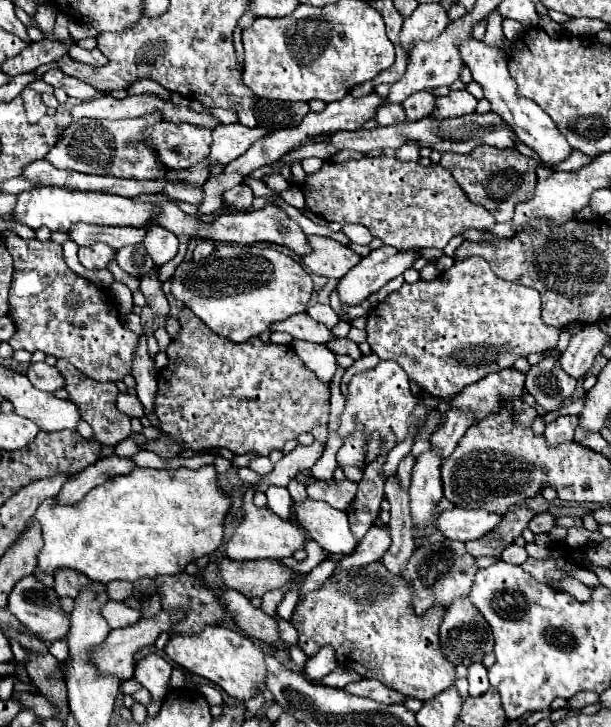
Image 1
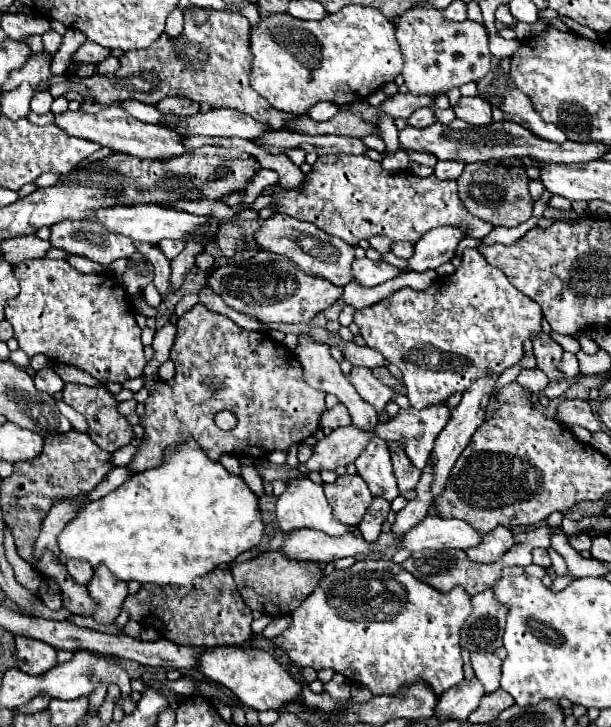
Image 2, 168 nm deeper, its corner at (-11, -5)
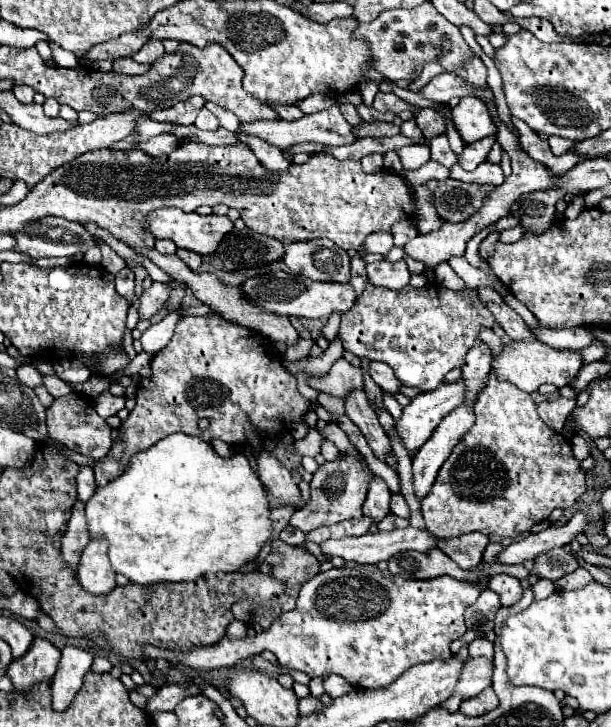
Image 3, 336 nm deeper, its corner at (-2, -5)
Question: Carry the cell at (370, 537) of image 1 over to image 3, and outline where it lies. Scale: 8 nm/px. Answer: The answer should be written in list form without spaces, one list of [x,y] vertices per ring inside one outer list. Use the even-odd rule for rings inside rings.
[[[464,405],[456,407],[452,413],[448,413],[442,419],[442,423],[432,433],[432,437],[412,457],[414,493],[418,499],[424,499],[430,493],[438,469],[472,425],[474,425],[474,413]]]

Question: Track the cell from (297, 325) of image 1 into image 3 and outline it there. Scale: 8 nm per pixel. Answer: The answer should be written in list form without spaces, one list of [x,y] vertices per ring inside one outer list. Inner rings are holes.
[[[370,361],[368,373],[370,373],[370,377],[376,381],[376,385],[380,385],[384,391],[388,391],[388,393],[398,393],[400,381],[394,377],[390,365],[386,365],[386,363],[382,363],[382,361]]]

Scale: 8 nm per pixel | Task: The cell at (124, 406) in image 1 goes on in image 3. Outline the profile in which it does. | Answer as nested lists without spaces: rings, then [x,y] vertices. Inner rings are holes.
[[[104,391],[100,397],[94,399],[94,409],[100,417],[106,419],[116,415],[120,409],[124,409],[124,403],[126,403],[126,397],[114,397],[108,391]]]

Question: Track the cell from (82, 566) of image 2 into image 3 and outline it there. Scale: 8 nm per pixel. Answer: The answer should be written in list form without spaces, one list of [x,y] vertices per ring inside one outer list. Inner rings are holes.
[[[76,503],[72,509],[72,517],[62,537],[62,559],[68,561],[70,569],[78,567],[80,553],[88,545],[88,527],[84,519],[84,503]]]

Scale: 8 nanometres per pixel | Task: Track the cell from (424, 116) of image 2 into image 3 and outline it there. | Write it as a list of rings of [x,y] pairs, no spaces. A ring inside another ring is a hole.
[[[420,109],[416,115],[414,115],[414,121],[416,125],[422,129],[426,141],[430,141],[432,137],[440,135],[446,131],[446,125],[444,125],[444,119],[438,115],[438,111],[434,109]]]

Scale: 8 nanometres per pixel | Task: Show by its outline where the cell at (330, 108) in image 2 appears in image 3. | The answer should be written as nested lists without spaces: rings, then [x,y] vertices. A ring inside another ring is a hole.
[[[272,105],[276,111],[278,111],[278,115],[280,115],[280,119],[286,119],[286,121],[294,121],[294,119],[302,119],[302,109],[298,109],[296,105]]]

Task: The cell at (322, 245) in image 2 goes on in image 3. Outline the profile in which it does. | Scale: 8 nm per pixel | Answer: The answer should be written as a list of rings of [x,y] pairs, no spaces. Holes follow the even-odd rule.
[[[330,239],[298,241],[284,245],[282,261],[296,273],[312,281],[350,281],[350,257]]]

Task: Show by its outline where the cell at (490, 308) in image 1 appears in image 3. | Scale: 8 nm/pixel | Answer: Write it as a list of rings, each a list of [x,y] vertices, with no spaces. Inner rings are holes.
[[[368,283],[364,293],[356,299],[354,307],[342,315],[338,337],[342,339],[344,349],[356,353],[358,357],[388,363],[402,385],[416,387],[424,393],[434,391],[438,385],[442,385],[446,373],[462,367],[466,353],[478,343],[478,333],[484,327],[494,325],[498,325],[498,321],[494,319],[492,311],[478,299],[478,289],[464,287],[460,291],[454,291],[442,285],[432,285],[430,289],[414,289],[406,285],[400,291],[390,291],[388,287],[374,287]]]

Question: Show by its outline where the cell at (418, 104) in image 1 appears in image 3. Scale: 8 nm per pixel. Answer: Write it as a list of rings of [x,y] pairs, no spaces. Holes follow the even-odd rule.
[[[436,135],[432,141],[430,141],[430,157],[436,159],[438,163],[446,165],[448,169],[456,163],[456,153],[450,149],[450,143],[448,143],[448,137],[446,135]]]

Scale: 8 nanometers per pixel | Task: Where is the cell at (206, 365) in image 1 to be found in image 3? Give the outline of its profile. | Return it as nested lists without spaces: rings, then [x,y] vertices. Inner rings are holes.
[[[204,315],[204,317],[180,317],[174,337],[170,343],[158,351],[150,363],[152,377],[142,379],[136,391],[136,407],[130,411],[128,419],[122,423],[118,431],[118,441],[114,441],[108,455],[94,463],[94,475],[98,487],[114,481],[124,473],[124,467],[130,463],[130,457],[152,447],[156,441],[172,435],[172,433],[186,433],[194,437],[202,437],[206,443],[212,439],[222,439],[228,445],[246,443],[248,431],[260,431],[270,439],[278,439],[286,433],[286,427],[292,429],[292,423],[302,423],[304,415],[308,413],[310,401],[304,399],[296,389],[296,379],[284,367],[280,357],[272,359],[274,345],[258,335],[258,331],[250,331],[240,325],[232,325],[220,317]],[[208,417],[212,423],[206,431],[198,427],[198,419]]]

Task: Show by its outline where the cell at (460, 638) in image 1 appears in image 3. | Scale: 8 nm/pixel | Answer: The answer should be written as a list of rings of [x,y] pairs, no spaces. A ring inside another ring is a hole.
[[[484,589],[476,603],[472,603],[464,613],[466,627],[476,631],[478,637],[486,637],[486,633],[494,629],[494,617],[500,607],[500,595],[492,589]]]

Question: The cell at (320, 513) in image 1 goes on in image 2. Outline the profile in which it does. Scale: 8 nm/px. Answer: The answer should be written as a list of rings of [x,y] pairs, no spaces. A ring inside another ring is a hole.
[[[309,477],[287,481],[283,495],[277,499],[275,513],[283,531],[311,527],[337,537],[347,533],[347,525],[333,519],[331,507],[323,493],[323,485],[313,483]]]

